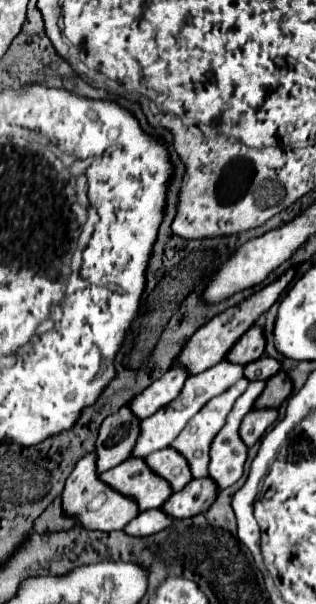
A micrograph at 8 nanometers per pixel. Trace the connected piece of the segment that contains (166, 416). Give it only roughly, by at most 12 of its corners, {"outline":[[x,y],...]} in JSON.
{"outline":[[228,360],[190,376],[168,406],[142,420],[130,456],[170,446],[210,398],[242,378]]}

